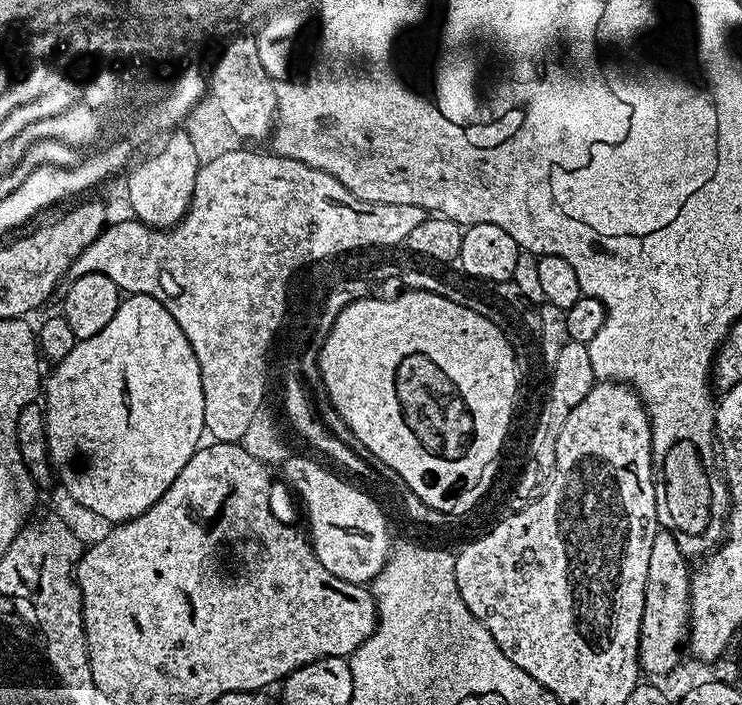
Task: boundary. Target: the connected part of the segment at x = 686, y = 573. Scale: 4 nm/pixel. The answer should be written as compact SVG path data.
M657 531L654 546L650 549L650 567L646 569L646 602L642 606L640 631L640 666L652 676L668 676L680 664L680 651L685 651L688 639L688 607L690 606L690 567L684 561L684 552L676 541L675 531Z

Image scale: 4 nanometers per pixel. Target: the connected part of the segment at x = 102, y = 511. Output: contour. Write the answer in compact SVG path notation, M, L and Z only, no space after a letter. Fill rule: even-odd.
M128 294L121 299L114 318L110 318L110 322L106 322L106 326L102 326L102 330L98 330L98 334L85 340L77 340L64 358L55 361L53 368L56 369L49 376L47 373L42 384L42 407L44 429L48 439L48 456L52 459L53 469L58 473L59 483L61 480L65 490L86 511L93 512L94 515L101 516L104 520L112 520L108 522L134 519L150 506L154 506L154 502L158 502L158 498L162 498L162 494L166 494L170 482L174 482L174 478L178 478L178 474L182 474L182 466L186 466L186 462L190 462L190 458L197 448L201 447L206 436L204 430L206 402L202 394L198 358L194 358L194 350L190 350L190 342L186 342L186 334L182 334L182 326L178 326L178 322L174 322L174 318L170 318L170 310L166 310L166 306L162 306L162 302L154 302L154 298L150 298L146 294L137 296Z

